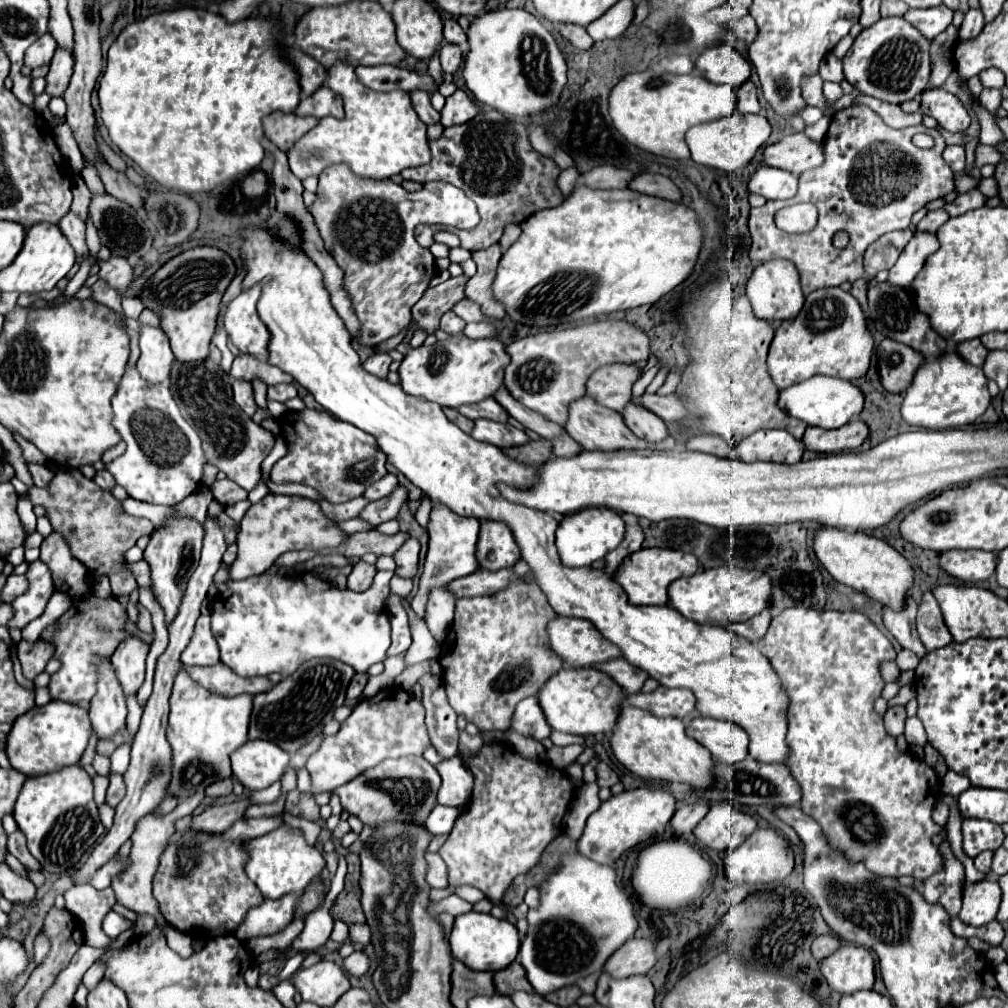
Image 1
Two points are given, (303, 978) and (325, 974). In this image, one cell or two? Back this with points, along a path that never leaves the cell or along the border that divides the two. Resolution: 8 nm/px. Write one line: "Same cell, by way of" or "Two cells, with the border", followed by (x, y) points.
Same cell, by way of (321, 980)

